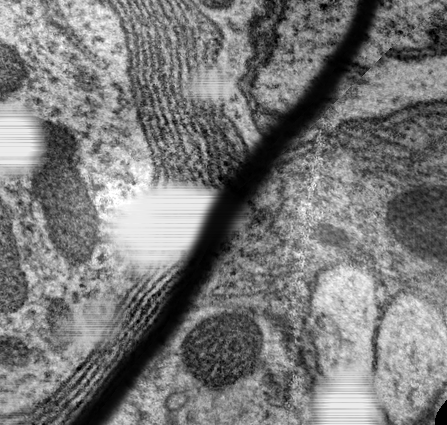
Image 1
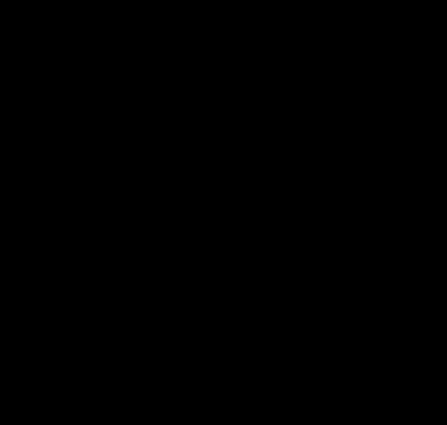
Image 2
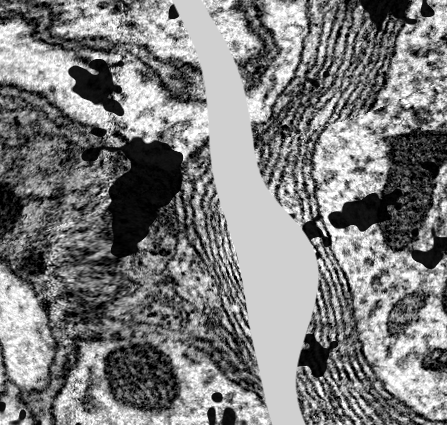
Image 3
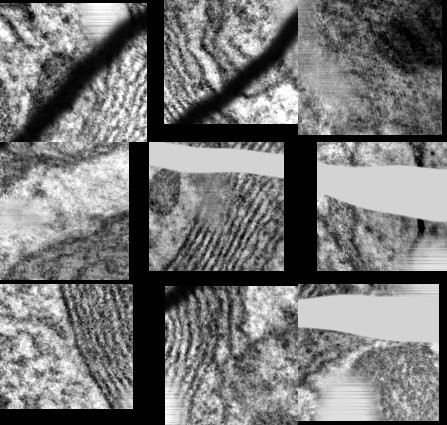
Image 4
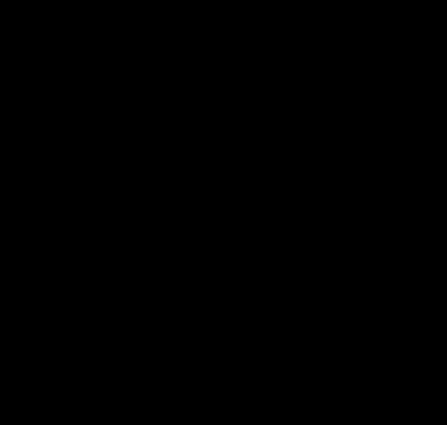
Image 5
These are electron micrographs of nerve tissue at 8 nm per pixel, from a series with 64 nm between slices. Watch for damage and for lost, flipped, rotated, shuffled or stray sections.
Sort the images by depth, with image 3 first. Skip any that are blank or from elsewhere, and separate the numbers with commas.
3, 1, 4

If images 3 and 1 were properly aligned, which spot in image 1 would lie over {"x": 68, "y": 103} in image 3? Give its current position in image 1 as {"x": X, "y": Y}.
{"x": 379, "y": 103}

